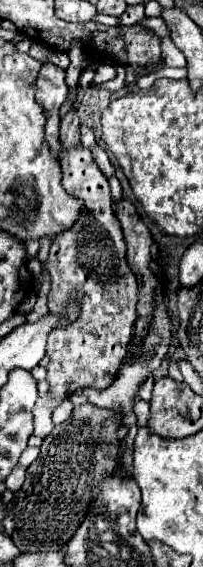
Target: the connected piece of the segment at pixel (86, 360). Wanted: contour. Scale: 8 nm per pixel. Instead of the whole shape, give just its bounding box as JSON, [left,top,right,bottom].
[34,147,138,437]

